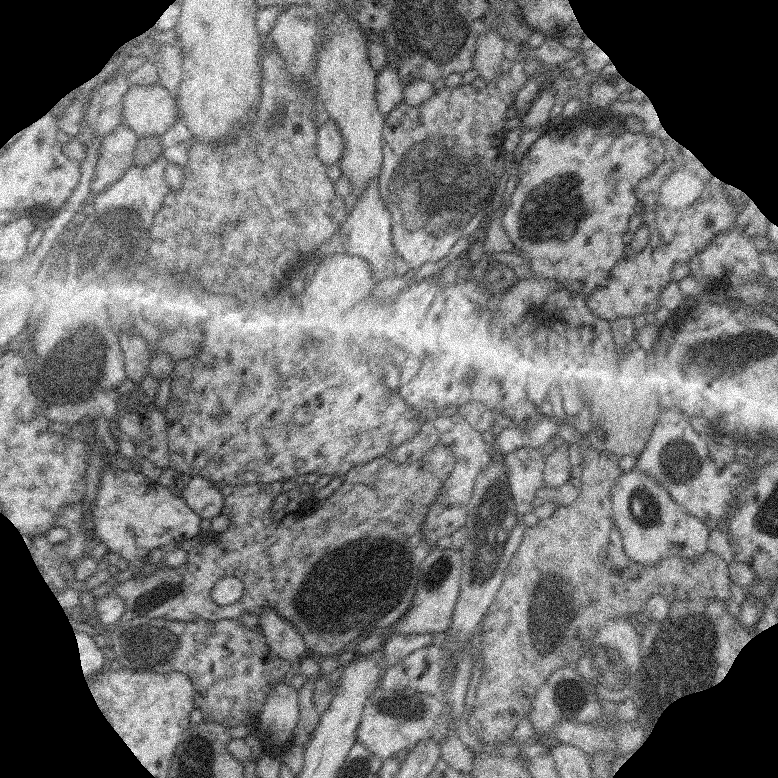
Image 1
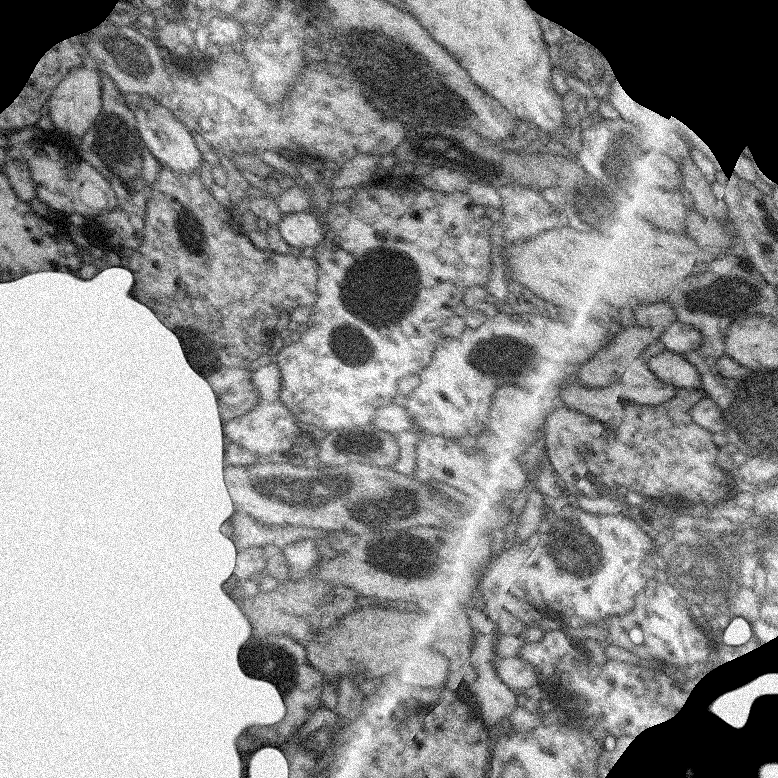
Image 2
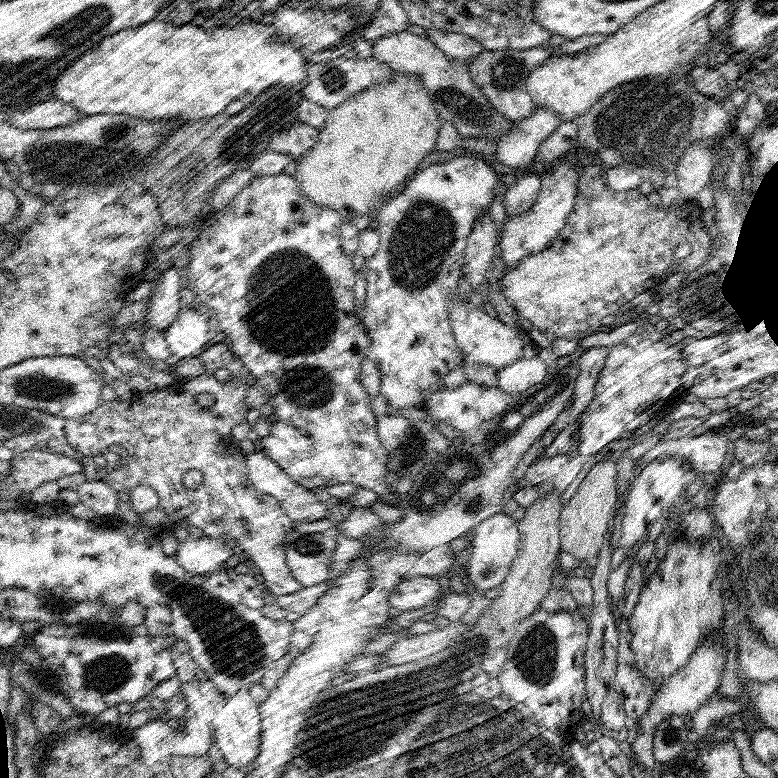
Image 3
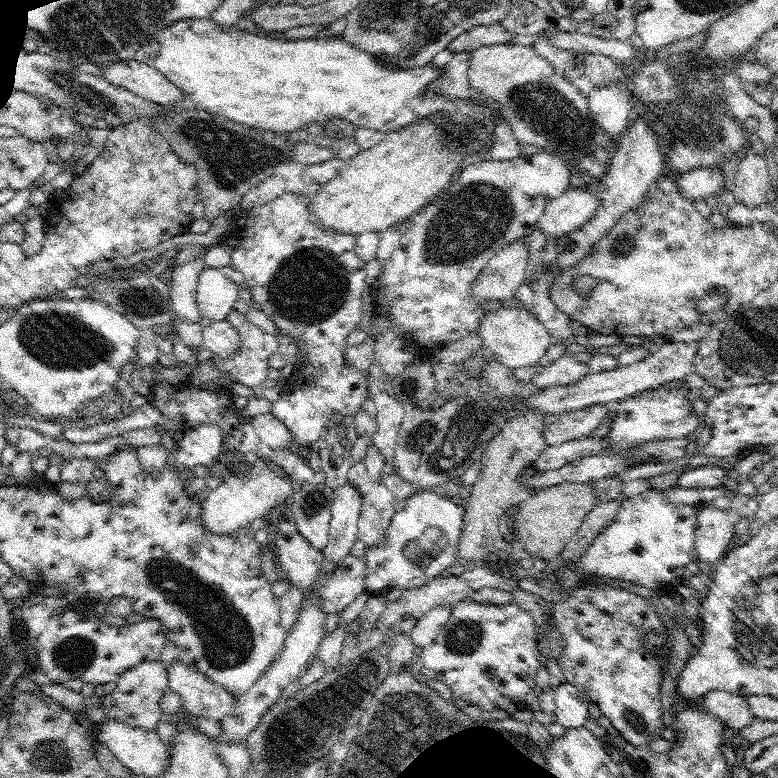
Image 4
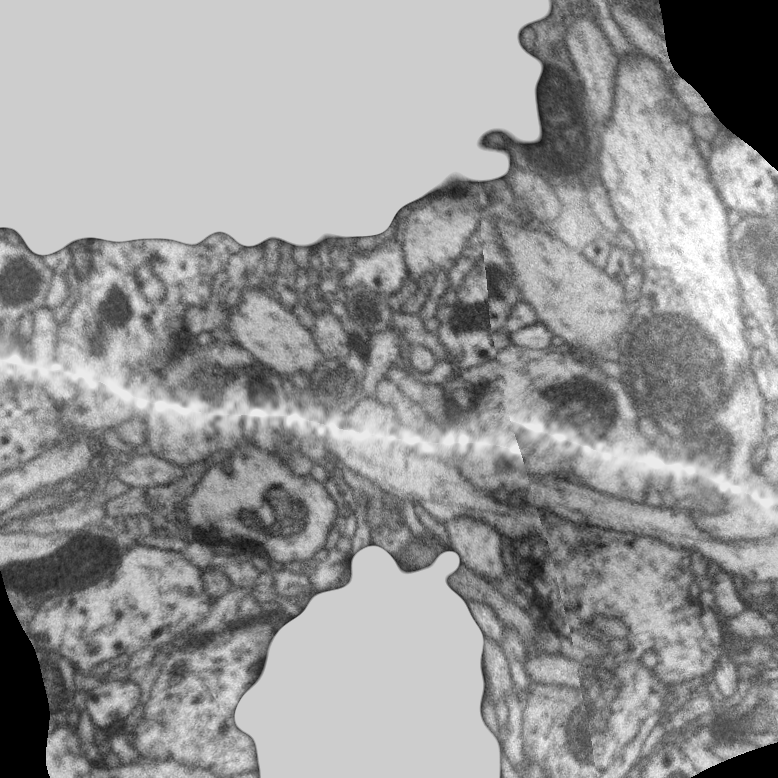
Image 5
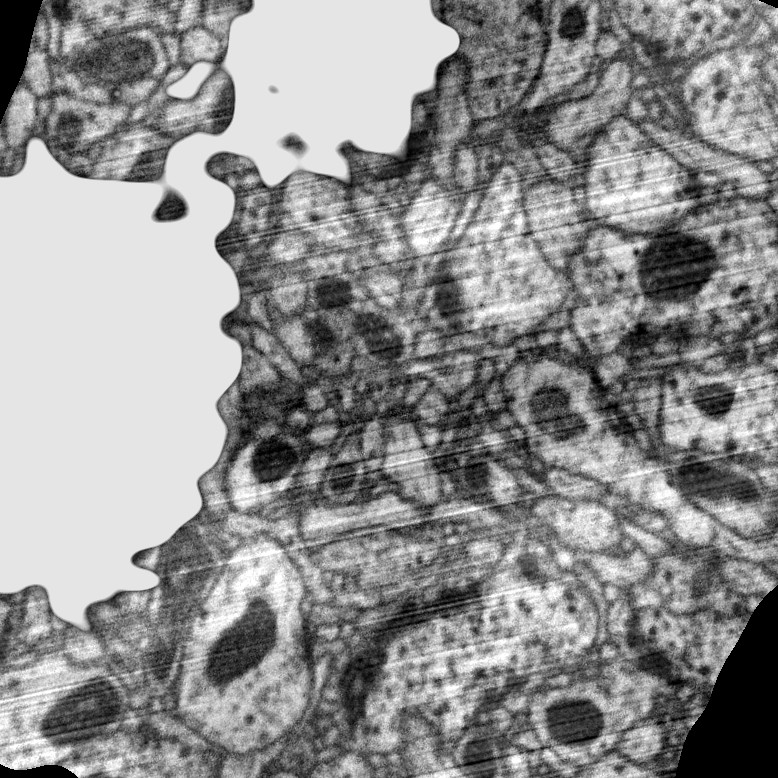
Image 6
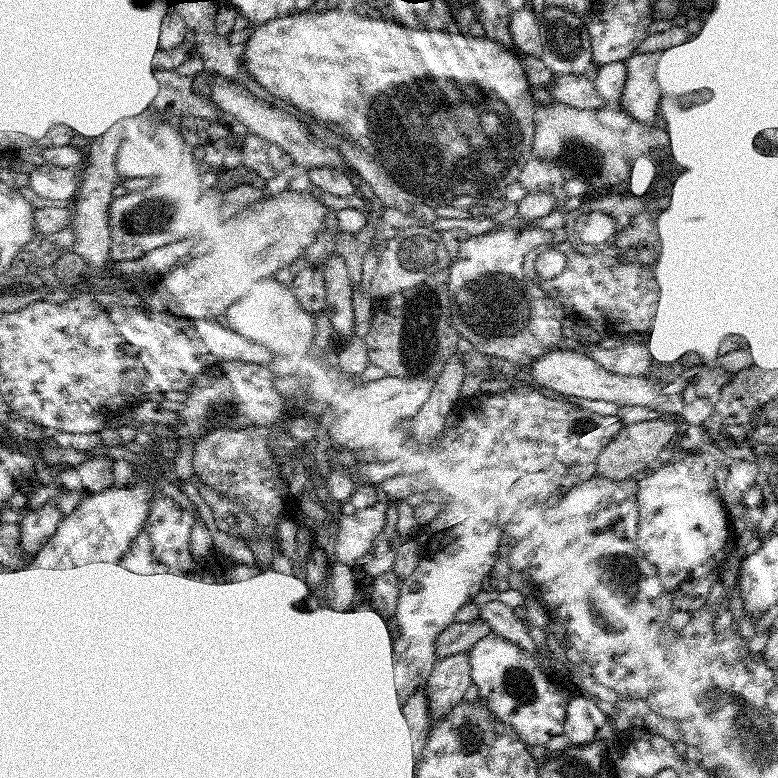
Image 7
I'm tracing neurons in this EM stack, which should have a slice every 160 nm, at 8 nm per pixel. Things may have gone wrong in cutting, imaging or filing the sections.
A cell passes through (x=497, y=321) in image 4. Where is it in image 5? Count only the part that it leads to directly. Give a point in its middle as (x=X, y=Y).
(x=477, y=547)

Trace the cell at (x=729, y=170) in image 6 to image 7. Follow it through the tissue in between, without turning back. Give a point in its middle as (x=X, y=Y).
(x=743, y=476)

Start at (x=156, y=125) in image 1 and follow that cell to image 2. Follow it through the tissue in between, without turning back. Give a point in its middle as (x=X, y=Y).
(x=662, y=210)

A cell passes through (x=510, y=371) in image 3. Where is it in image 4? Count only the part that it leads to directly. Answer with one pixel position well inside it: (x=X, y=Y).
(x=566, y=371)

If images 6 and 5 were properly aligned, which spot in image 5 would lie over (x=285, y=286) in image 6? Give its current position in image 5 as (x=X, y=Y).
(x=532, y=384)

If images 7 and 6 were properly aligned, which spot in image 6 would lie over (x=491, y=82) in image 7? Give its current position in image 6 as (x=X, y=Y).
(x=139, y=142)

